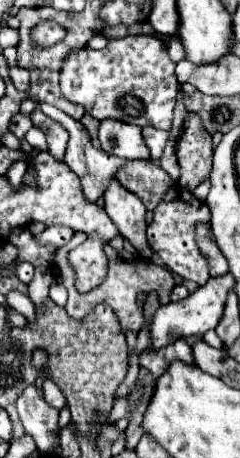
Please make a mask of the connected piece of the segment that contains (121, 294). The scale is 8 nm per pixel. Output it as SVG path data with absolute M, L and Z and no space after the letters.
M76 233L72 237L72 241L64 247L60 247L58 251L58 257L56 257L56 263L54 263L54 269L62 275L64 279L64 285L68 287L68 297L70 297L70 307L68 307L68 315L74 317L74 319L82 319L86 317L94 305L98 303L106 303L110 305L118 319L120 319L120 327L122 331L126 333L128 329L132 331L140 331L142 325L144 325L144 309L142 305L138 305L138 295L140 293L150 293L150 291L156 291L158 293L158 299L160 299L160 305L166 305L170 303L170 291L174 287L174 279L170 275L170 271L166 267L162 267L160 263L152 263L152 261L146 261L142 257L138 257L136 253L126 253L126 251L114 251L108 243L104 245L104 253L108 257L108 273L106 273L106 279L102 285L94 287L92 291L88 293L80 293L76 287L74 287L74 269L72 265L68 263L68 253L70 249L74 249L76 245L80 245L84 241L84 233Z

